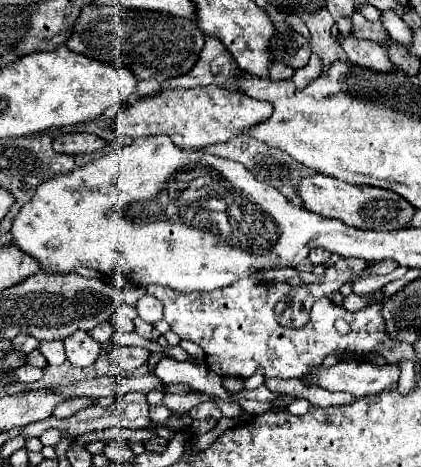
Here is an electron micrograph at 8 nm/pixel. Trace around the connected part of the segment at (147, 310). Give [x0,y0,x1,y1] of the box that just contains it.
[136,295,162,325]

